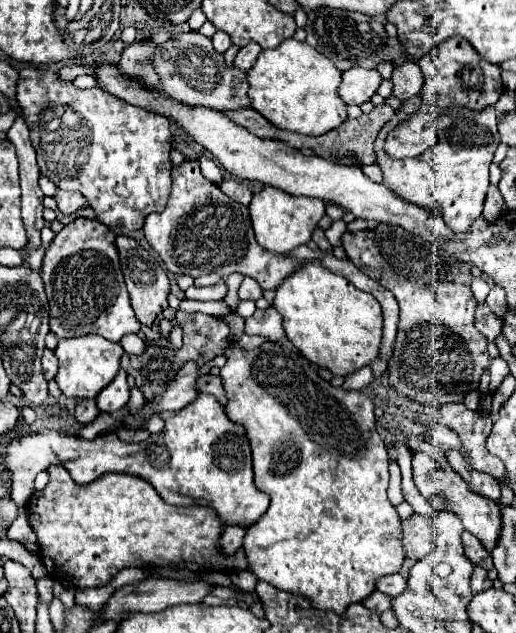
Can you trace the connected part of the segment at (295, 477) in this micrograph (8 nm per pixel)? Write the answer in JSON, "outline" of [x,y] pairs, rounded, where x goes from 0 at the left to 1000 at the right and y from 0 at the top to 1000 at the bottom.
{"outline":[[[436,496],[428,499],[428,506],[440,509],[448,528],[444,528],[444,543],[436,553],[440,562],[440,575],[428,581],[428,603],[440,622],[440,641],[436,641],[436,654],[452,660],[455,670],[471,670],[475,673],[475,686],[483,692],[486,701],[486,714],[490,714],[490,746],[494,746],[494,768],[506,777],[517,777],[525,784],[525,799],[521,806],[479,837],[475,853],[471,853],[471,872],[475,882],[483,888],[483,900],[498,910],[498,916],[517,919],[541,932],[564,935],[572,942],[591,942],[607,951],[607,957],[618,957],[622,964],[641,964],[649,970],[665,970],[665,964],[684,954],[684,951],[703,951],[723,932],[727,932],[727,919],[738,910],[750,907],[766,907],[773,904],[781,885],[785,885],[785,872],[777,863],[777,825],[773,815],[762,803],[762,796],[750,787],[750,761],[754,761],[754,724],[750,724],[750,711],[746,701],[738,695],[738,689],[731,686],[727,676],[727,657],[723,657],[723,635],[703,622],[703,619],[669,619],[665,613],[645,613],[638,603],[630,603],[618,591],[614,581],[607,575],[599,575],[564,540],[514,540],[506,550],[498,553],[471,553],[463,550],[463,534],[471,528],[471,502],[459,496]]]}

